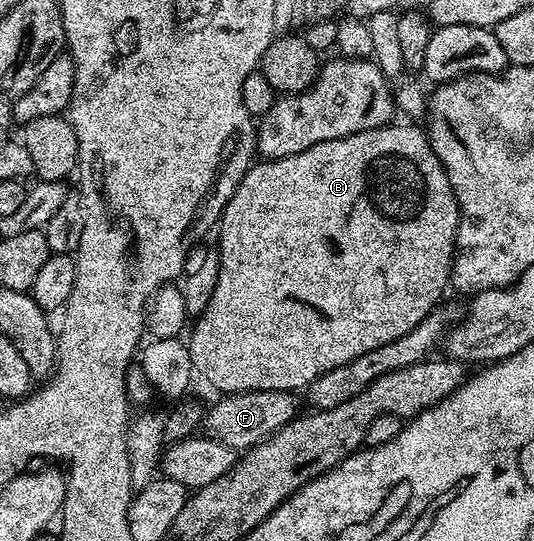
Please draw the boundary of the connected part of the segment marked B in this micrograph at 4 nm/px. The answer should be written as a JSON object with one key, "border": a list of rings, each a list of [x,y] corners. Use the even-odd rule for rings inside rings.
{"border":[[[417,124],[397,125],[380,126],[339,140],[323,140],[323,144],[315,144],[307,148],[307,152],[295,156],[254,161],[243,180],[239,180],[219,221],[219,284],[215,284],[211,304],[196,315],[193,335],[187,338],[194,371],[200,377],[202,374],[215,389],[221,390],[217,392],[227,395],[252,390],[304,391],[316,378],[323,376],[323,372],[331,372],[331,368],[339,368],[339,364],[347,364],[355,360],[355,356],[363,356],[363,352],[371,352],[383,344],[391,344],[391,340],[399,340],[399,336],[407,336],[407,332],[414,330],[446,297],[445,289],[448,291],[451,286],[461,210],[457,207],[451,180],[431,148],[428,133],[422,127],[420,130]]]}

